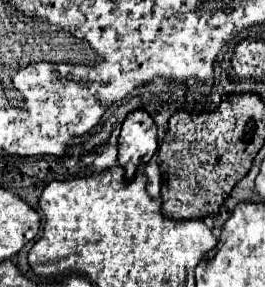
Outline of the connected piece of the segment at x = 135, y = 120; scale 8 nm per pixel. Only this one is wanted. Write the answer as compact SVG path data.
M132 111L122 123L118 137L118 165L124 167L126 179L132 179L158 149L156 123L146 111Z

